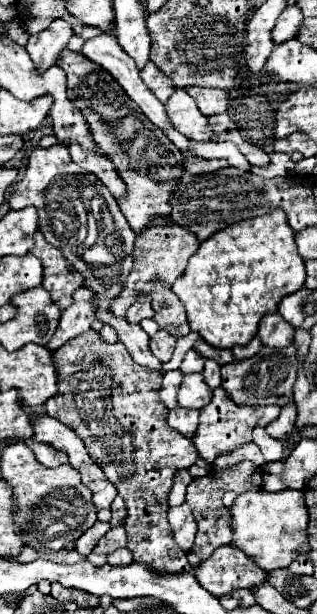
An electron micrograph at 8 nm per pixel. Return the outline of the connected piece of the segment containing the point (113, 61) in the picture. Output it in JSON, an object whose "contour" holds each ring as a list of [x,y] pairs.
{"contour":[[[100,33],[98,37],[86,41],[84,47],[82,47],[82,55],[88,57],[90,61],[102,65],[102,67],[104,67],[104,69],[106,69],[106,71],[120,83],[120,87],[126,91],[126,95],[128,95],[128,97],[142,109],[142,113],[144,113],[156,127],[160,127],[160,129],[166,133],[166,137],[168,137],[178,149],[184,149],[184,147],[190,143],[184,135],[180,135],[180,133],[170,125],[170,121],[168,121],[168,117],[166,117],[166,109],[164,109],[164,105],[162,105],[162,103],[154,97],[154,93],[142,83],[142,79],[140,79],[140,75],[138,75],[138,69],[136,69],[136,65],[134,65],[134,59],[132,59],[130,55],[124,53],[124,49],[118,45],[118,41],[116,41],[114,35]]]}

